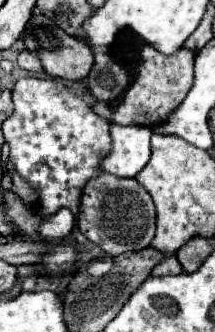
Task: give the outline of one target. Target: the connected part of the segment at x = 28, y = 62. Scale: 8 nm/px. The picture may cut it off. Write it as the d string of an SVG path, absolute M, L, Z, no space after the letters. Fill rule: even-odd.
M28 50L20 52L20 56L18 56L18 66L24 68L24 70L30 70L30 72L40 72L40 70L42 70L40 60L38 60L34 54L30 54Z

